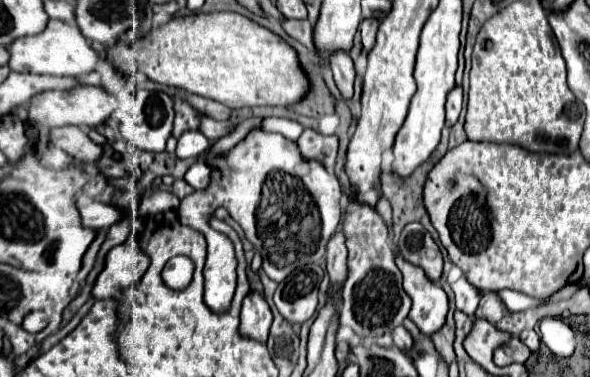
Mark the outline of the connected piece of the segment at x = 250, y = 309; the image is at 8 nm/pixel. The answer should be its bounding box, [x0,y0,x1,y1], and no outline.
[241,290,273,342]

